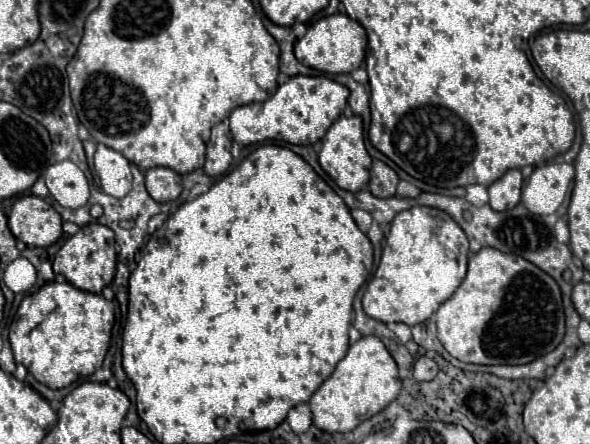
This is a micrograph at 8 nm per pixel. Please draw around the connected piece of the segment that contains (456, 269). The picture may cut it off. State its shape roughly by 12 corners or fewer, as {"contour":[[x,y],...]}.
{"contour":[[426,206],[396,214],[362,298],[428,320],[466,276],[468,240]]}

